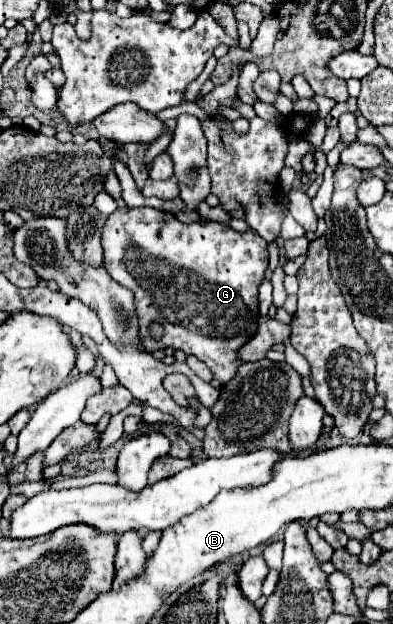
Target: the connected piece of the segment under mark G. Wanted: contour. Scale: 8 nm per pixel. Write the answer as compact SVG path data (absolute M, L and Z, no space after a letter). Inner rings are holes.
M117 208L103 226L103 250L105 250L105 268L111 278L121 286L127 286L135 292L137 314L141 318L141 336L149 344L149 352L163 350L173 346L175 350L183 350L185 354L195 354L203 360L215 374L221 384L227 384L241 360L237 358L237 350L257 332L259 326L259 284L265 278L265 270L269 264L267 242L247 230L235 232L219 222L191 222L183 224L173 214L155 210L155 208ZM157 322L163 326L163 338L155 340L149 334L149 326Z

